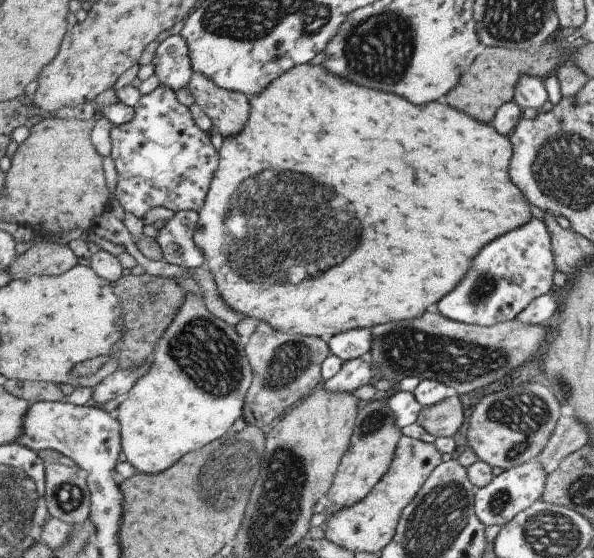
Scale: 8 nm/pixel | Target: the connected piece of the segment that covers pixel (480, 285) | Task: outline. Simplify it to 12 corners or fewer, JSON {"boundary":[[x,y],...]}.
{"boundary":[[533,217],[487,243],[435,309],[507,323],[556,289],[550,231]]}

